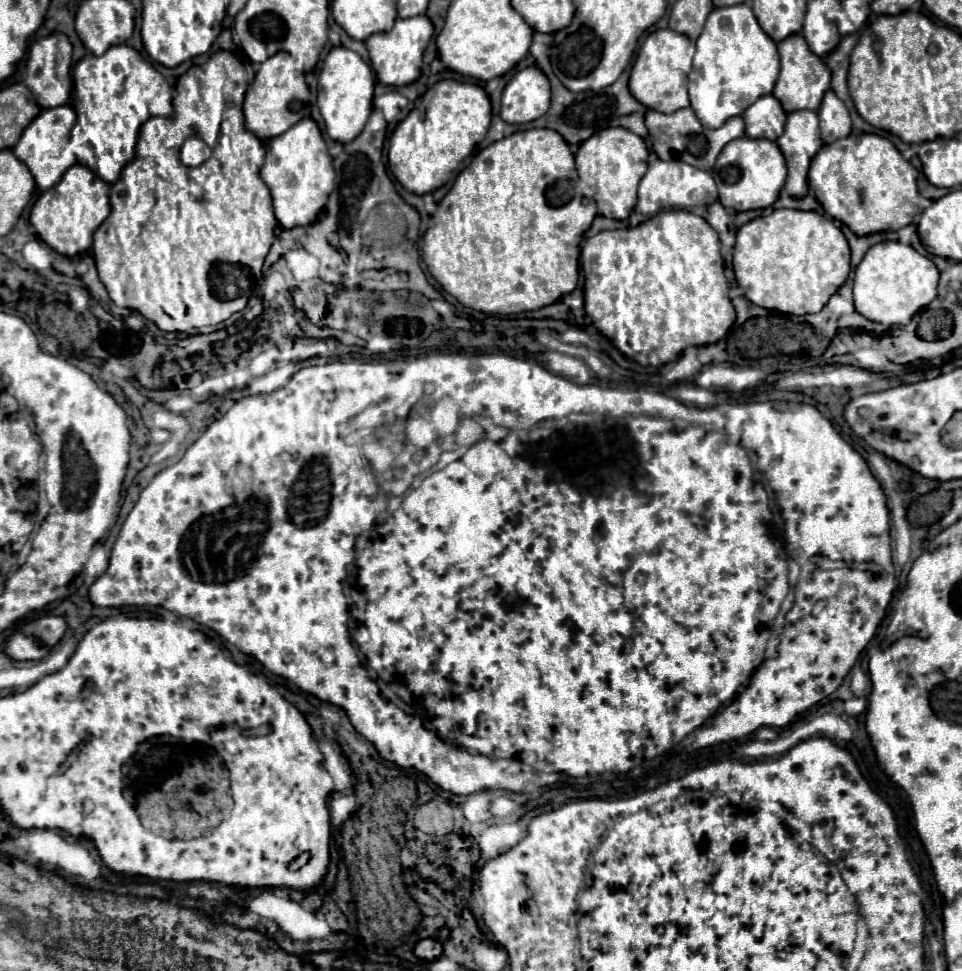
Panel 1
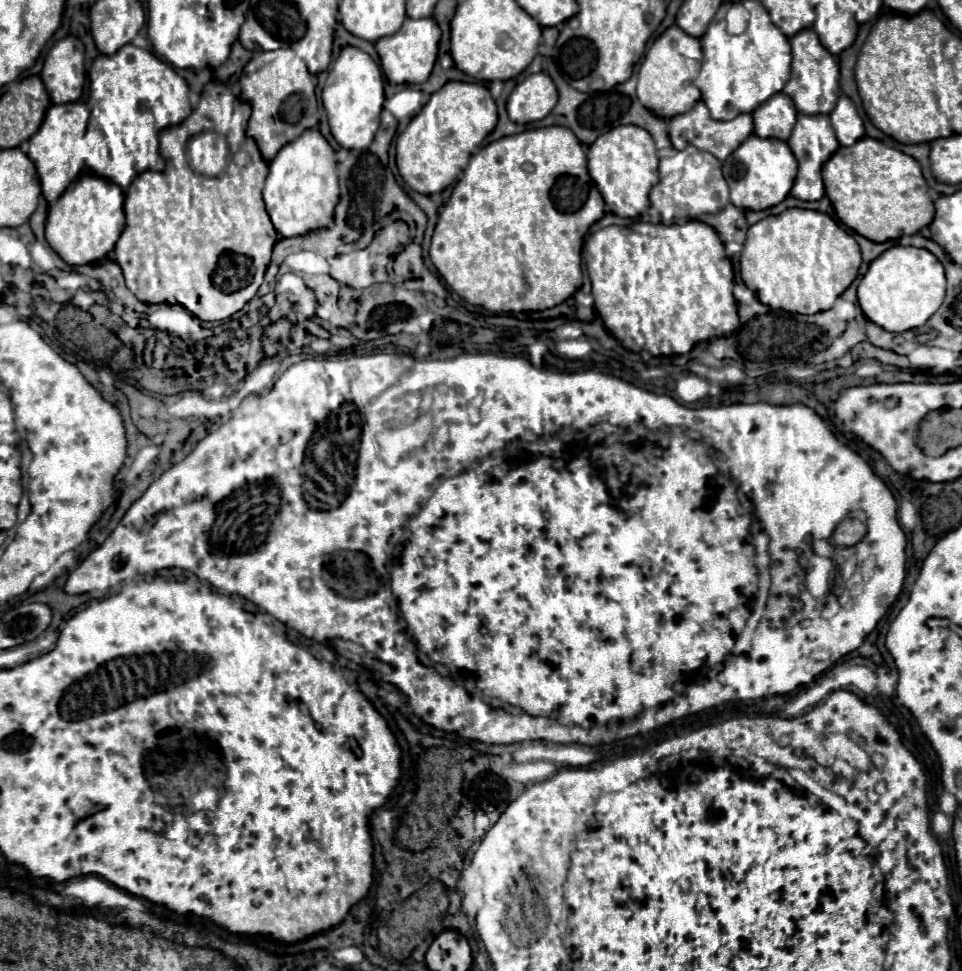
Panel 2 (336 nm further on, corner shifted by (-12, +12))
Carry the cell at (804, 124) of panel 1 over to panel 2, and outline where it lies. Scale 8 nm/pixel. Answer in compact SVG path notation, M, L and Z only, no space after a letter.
M798 115L794 131L788 139L788 145L798 161L798 175L794 181L794 187L790 191L792 197L802 201L818 201L824 197L824 185L822 185L822 165L838 151L840 143L832 131L828 115Z

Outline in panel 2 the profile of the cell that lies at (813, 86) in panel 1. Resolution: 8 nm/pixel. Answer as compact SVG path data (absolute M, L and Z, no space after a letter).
M804 29L794 37L790 37L790 45L792 45L792 77L782 91L794 101L800 113L828 115L836 105L836 99L840 97L840 91L838 91L840 71L834 55L820 45L818 35L812 29Z

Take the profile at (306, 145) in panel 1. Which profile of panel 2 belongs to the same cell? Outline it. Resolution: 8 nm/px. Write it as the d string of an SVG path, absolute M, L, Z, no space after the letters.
M318 129L304 131L296 141L278 151L270 163L262 197L280 237L290 239L296 235L306 235L308 231L316 231L332 223L334 207L340 198L336 157Z

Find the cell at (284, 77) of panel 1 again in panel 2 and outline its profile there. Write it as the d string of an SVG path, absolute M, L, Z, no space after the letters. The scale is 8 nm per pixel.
M286 45L270 51L253 51L252 59L242 69L238 79L240 99L252 107L246 135L252 137L262 153L262 159L270 163L280 147L302 135L302 131L318 125L318 101L314 93L316 81L308 73L300 53Z

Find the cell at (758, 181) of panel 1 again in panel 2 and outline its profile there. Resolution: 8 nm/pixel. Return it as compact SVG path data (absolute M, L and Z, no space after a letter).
M750 135L722 165L726 183L730 187L730 201L740 209L762 211L782 203L794 183L796 177L796 159L788 147L788 143L780 139L762 139L758 135Z

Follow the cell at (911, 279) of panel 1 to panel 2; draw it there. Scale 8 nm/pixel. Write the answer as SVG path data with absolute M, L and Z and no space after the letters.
M890 247L870 263L868 273L858 285L858 305L866 319L890 333L922 327L942 305L946 277L940 261L926 249Z

